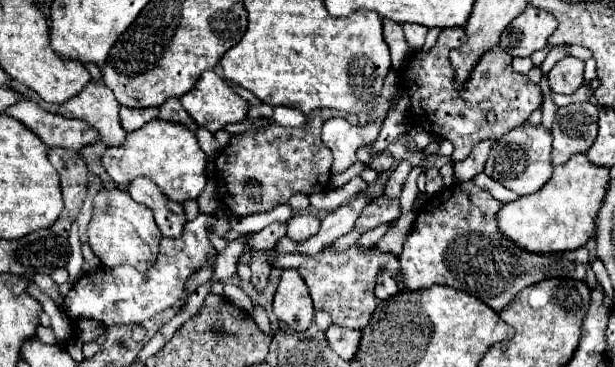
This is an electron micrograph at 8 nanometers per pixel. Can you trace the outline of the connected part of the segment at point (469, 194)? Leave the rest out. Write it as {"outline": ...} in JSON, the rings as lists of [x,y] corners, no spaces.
{"outline":[[[458,182],[448,190],[442,190],[440,196],[430,198],[412,232],[406,236],[400,254],[400,280],[404,286],[408,290],[422,290],[434,284],[452,286],[480,298],[492,310],[500,310],[508,306],[524,286],[544,278],[586,278],[586,270],[590,268],[588,248],[550,256],[518,250],[518,246],[502,236],[496,226],[494,214],[500,206],[502,204],[496,198],[474,186],[474,182]]]}

